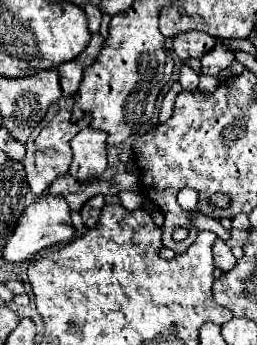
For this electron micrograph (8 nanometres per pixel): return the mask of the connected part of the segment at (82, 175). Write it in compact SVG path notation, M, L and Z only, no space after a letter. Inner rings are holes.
M85 127L71 139L73 163L69 175L79 181L91 179L93 175L101 175L108 166L107 160L108 134L101 130Z

